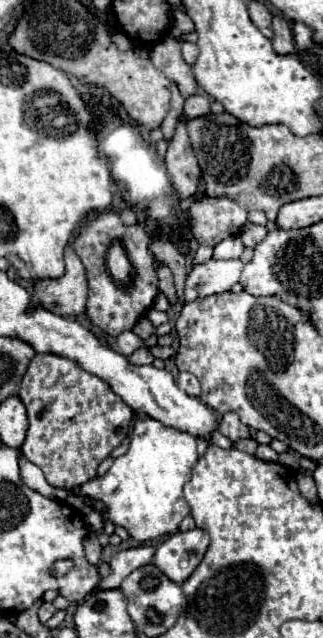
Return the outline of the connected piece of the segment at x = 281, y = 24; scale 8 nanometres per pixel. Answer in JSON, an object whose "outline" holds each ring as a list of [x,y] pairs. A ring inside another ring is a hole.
{"outline":[[[272,16],[272,28],[274,28],[274,50],[278,54],[294,54],[296,44],[294,44],[294,34],[290,28],[290,22],[284,20],[282,16]]]}

